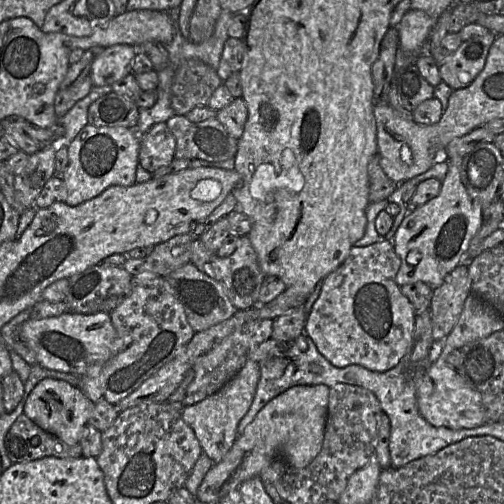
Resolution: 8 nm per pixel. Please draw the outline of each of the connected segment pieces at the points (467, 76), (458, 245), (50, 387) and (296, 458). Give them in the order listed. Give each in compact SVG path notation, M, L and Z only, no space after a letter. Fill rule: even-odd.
M490 31L463 41L449 58L439 64L442 81L453 90L469 86L483 70L497 35Z
M463 157L448 160L448 171L442 181L440 193L422 206L408 212L397 229L393 244L401 259L395 282L399 286L423 282L431 289L441 286L445 278L466 259L470 242L482 224L483 207L467 192L461 181ZM417 250L422 258L415 266L408 264L407 254Z
M46 377L33 388L24 404L23 413L44 431L69 445L80 444L84 428L92 415L95 404L78 387Z
M299 385L289 388L268 402L254 420L238 435L223 460L204 476L195 495L197 503L218 503L236 490L246 480L258 477L278 456L291 466L304 468L319 454L322 448L328 414L330 387Z

